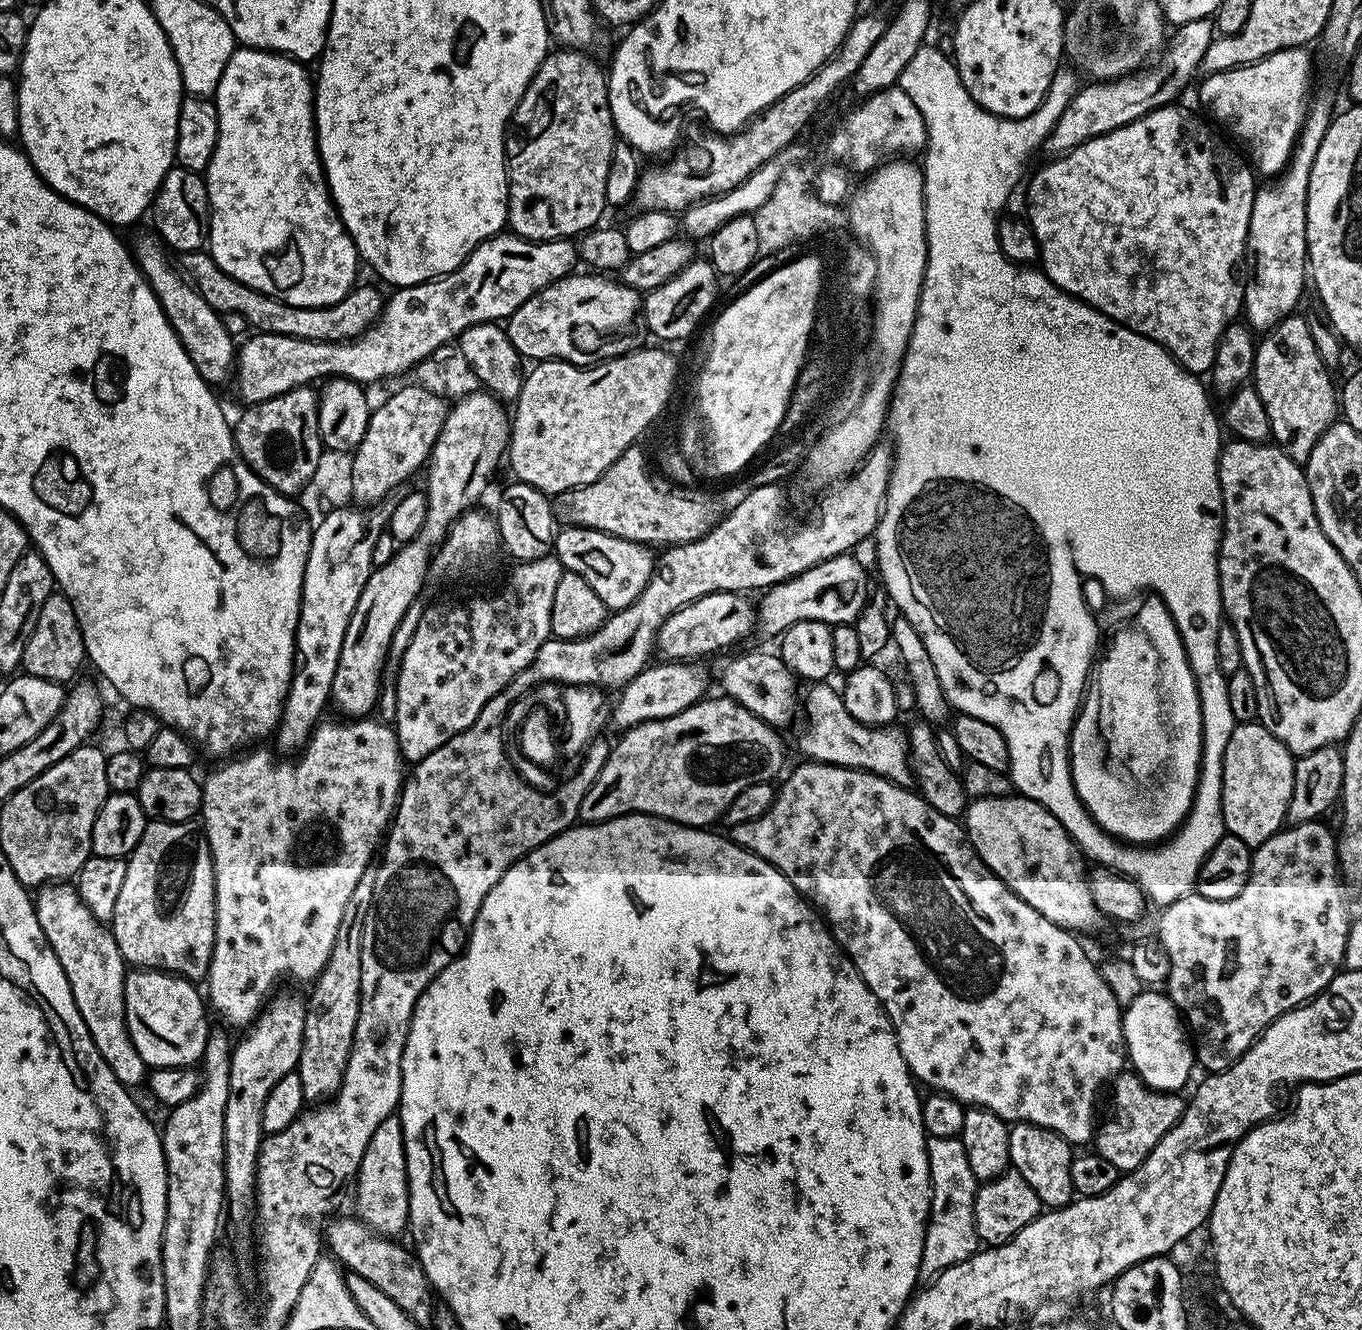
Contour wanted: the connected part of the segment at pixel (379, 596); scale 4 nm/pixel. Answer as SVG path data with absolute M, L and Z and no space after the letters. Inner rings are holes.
M485 390L469 392L459 397L449 407L448 417L438 434L436 444L432 447L431 457L426 465L428 472L428 509L426 522L416 539L407 541L399 547L385 565L373 567L370 578L362 590L362 598L358 598L358 606L354 606L354 614L350 618L350 626L346 626L346 638L342 638L342 654L338 654L338 670L334 670L331 703L348 718L364 718L376 704L380 696L380 671L384 668L384 660L389 657L395 631L408 611L414 608L415 600L419 598L424 588L424 579L430 576L430 561L434 549L443 544L452 525L462 513L475 509L480 495L488 488L488 479L496 472L496 467L502 464L506 456L508 438L510 435L510 416L505 405Z

